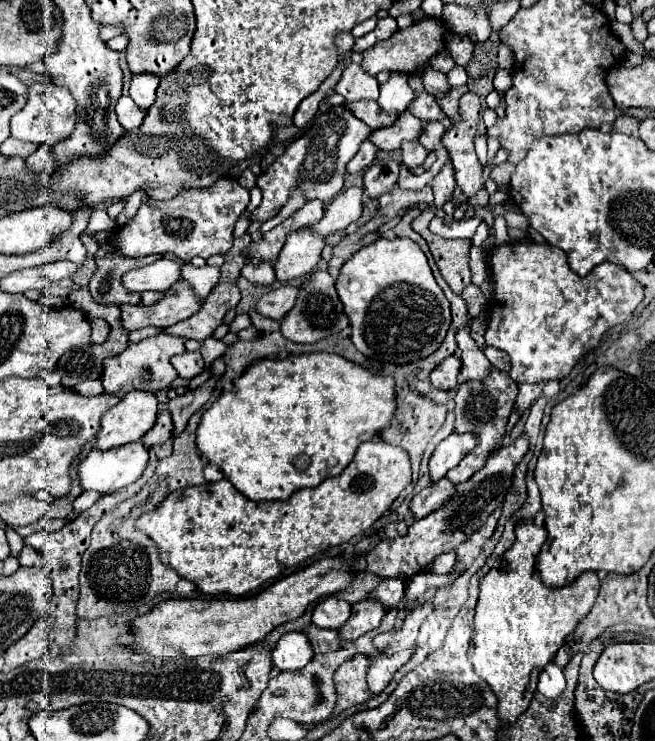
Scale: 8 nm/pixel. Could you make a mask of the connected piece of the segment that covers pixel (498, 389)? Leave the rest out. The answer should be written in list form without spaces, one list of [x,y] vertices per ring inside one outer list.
[[[485,346],[485,356],[491,362],[491,372],[483,378],[483,380],[469,380],[469,382],[461,382],[457,392],[455,392],[455,432],[485,432],[485,438],[479,438],[477,446],[459,462],[459,466],[455,466],[447,478],[453,484],[465,482],[469,480],[477,470],[481,470],[487,462],[487,458],[495,452],[495,446],[503,440],[505,432],[507,432],[507,420],[509,414],[515,406],[515,398],[517,398],[517,382],[509,376],[509,356],[493,346]]]

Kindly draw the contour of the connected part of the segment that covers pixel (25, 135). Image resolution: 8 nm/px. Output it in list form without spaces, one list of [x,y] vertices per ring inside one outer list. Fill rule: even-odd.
[[[37,82],[29,86],[29,96],[25,108],[21,108],[13,118],[11,118],[11,136],[25,140],[25,142],[35,142],[35,144],[57,144],[69,132],[75,128],[77,112],[75,112],[75,100],[67,88],[55,86],[53,82]]]

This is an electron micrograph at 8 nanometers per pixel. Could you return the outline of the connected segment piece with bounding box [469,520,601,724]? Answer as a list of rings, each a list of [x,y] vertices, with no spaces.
[[[521,520],[515,526],[513,546],[481,580],[469,660],[475,672],[497,694],[499,718],[509,724],[527,710],[539,672],[553,660],[579,620],[589,614],[601,586],[597,572],[585,572],[573,584],[561,588],[545,586],[537,572],[537,556],[545,538],[545,526],[537,526],[533,520]]]

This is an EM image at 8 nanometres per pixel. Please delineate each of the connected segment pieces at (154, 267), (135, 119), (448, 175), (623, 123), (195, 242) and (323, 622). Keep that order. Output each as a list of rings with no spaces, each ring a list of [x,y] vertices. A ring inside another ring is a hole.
[[[159,258],[157,262],[149,264],[149,266],[129,270],[123,276],[123,284],[129,292],[145,292],[145,290],[163,292],[163,290],[171,288],[173,282],[179,280],[179,276],[181,276],[179,270],[181,270],[179,262]]]
[[[121,96],[117,106],[117,116],[119,116],[119,122],[125,130],[133,130],[133,128],[139,128],[141,126],[141,120],[145,118],[145,112],[137,108],[137,104],[131,100],[131,96]]]
[[[447,162],[441,172],[431,180],[431,188],[433,188],[433,194],[435,194],[435,206],[437,208],[443,208],[443,204],[451,198],[453,190],[455,190],[455,176],[453,176],[453,166],[451,162]]]
[[[621,114],[621,116],[615,118],[613,124],[603,124],[601,130],[603,130],[603,132],[609,132],[609,130],[613,130],[613,132],[623,132],[623,134],[629,134],[629,136],[633,136],[633,138],[639,138],[639,120],[635,120],[633,116]]]
[[[227,176],[213,188],[185,190],[179,192],[177,198],[161,204],[155,200],[143,200],[137,216],[129,224],[117,228],[115,240],[119,242],[119,252],[131,258],[173,252],[183,262],[191,262],[193,256],[209,258],[215,254],[225,254],[233,244],[231,236],[235,222],[245,212],[247,204],[249,190],[243,188],[233,176]]]
[[[327,596],[323,598],[315,608],[313,608],[313,616],[311,622],[319,628],[331,628],[337,630],[339,626],[345,624],[345,620],[351,616],[351,604],[347,604],[345,600],[339,600],[335,596]]]

